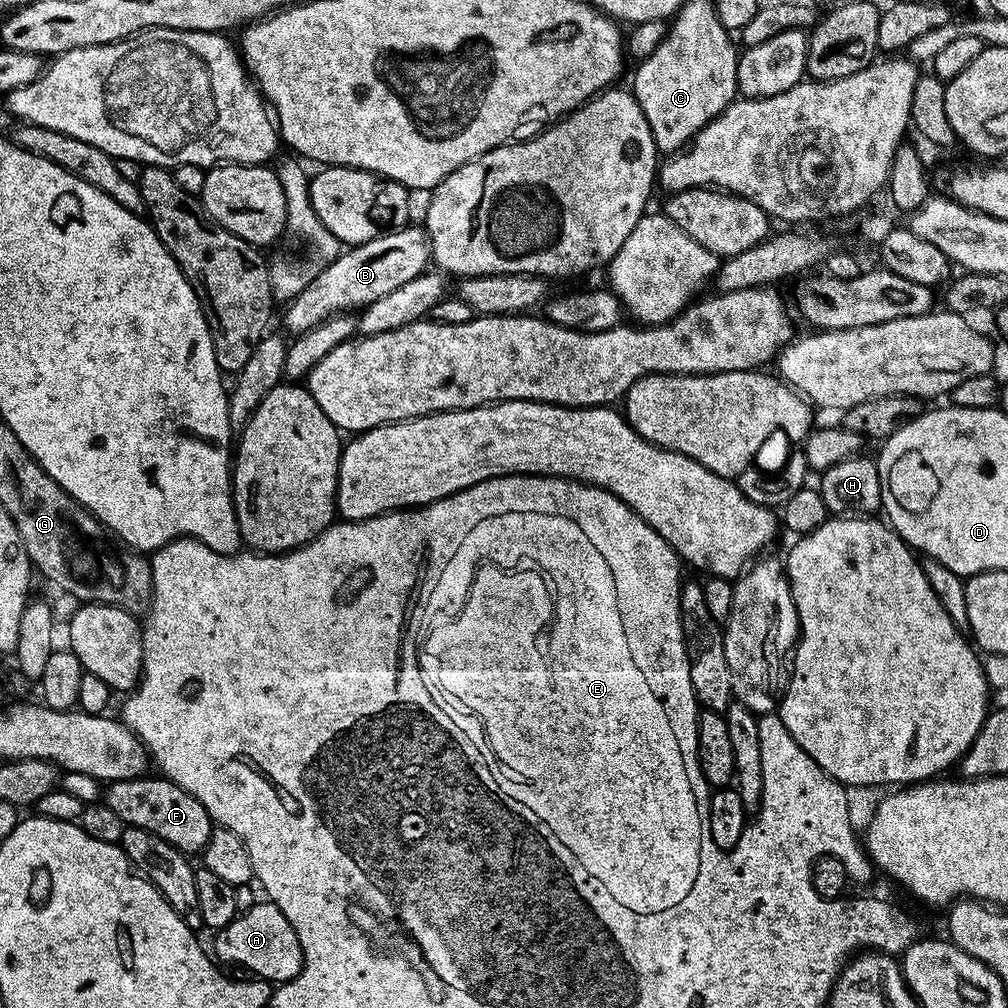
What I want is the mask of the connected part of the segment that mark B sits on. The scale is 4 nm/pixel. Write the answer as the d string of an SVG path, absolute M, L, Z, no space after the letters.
M412 227L399 228L365 244L353 244L341 251L335 260L329 260L310 286L306 286L306 290L302 290L302 294L295 296L285 307L288 309L284 312L283 331L299 334L326 322L331 316L363 309L364 305L378 302L378 298L390 294L390 290L406 286L410 278L422 275L430 264L428 237L423 227Z

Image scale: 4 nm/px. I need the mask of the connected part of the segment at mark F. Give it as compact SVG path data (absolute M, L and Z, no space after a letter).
M159 774L111 781L103 789L102 803L110 806L110 810L114 810L114 814L118 814L118 818L122 818L127 827L150 830L150 834L158 834L162 842L170 842L170 846L185 854L203 853L211 842L214 821L206 806L202 806L202 802L198 802L194 794L186 794L182 786Z

